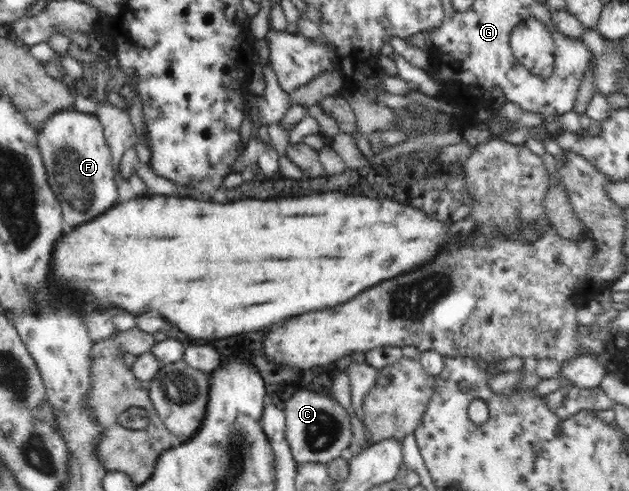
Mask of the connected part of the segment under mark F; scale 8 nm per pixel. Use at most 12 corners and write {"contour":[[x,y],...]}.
{"contour":[[56,112],[37,131],[64,226],[117,203],[98,116]]}

